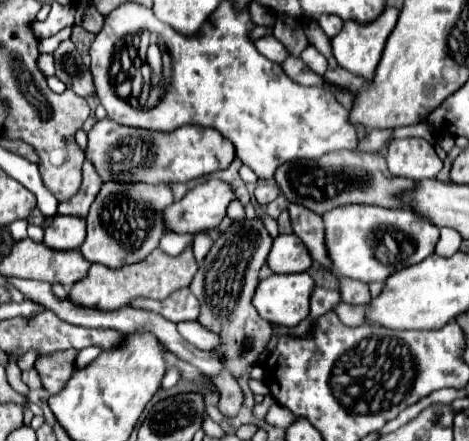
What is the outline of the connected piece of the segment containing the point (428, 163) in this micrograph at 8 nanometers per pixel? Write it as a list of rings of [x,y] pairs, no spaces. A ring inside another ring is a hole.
[[[395,138],[387,148],[387,166],[391,174],[411,180],[435,178],[443,168],[431,142],[423,138]]]

